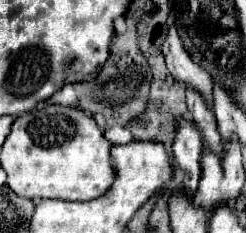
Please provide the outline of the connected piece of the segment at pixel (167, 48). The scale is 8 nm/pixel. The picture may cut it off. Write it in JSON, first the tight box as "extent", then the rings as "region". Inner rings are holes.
{"extent":[162,20,212,106],"region":[[[168,20],[168,36],[162,44],[162,54],[166,58],[170,74],[186,86],[198,88],[198,92],[202,92],[206,102],[212,106],[212,76],[190,58],[174,28],[174,20]]]}

